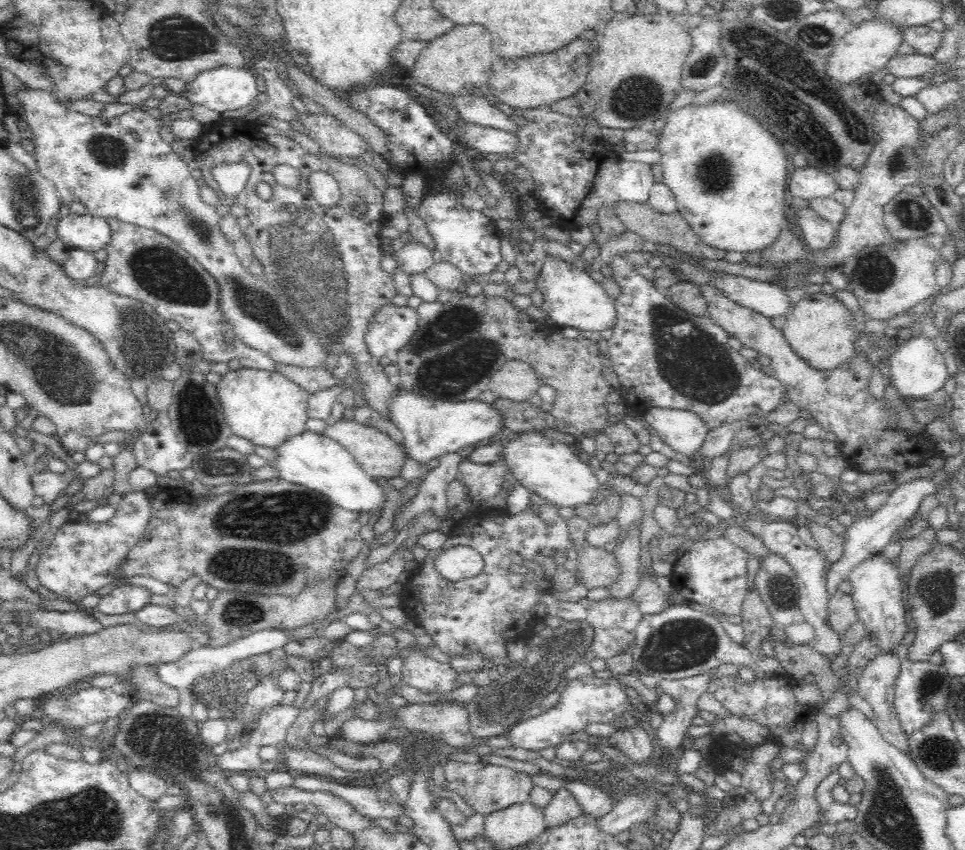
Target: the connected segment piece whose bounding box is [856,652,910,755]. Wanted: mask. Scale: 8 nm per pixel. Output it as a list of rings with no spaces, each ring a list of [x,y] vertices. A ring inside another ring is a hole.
[[[878,652],[866,664],[858,676],[859,682],[856,690],[859,695],[874,709],[875,726],[881,733],[882,739],[888,744],[898,748],[902,753],[910,755],[910,737],[907,736],[899,724],[899,717],[895,712],[895,681],[903,659],[889,652]]]

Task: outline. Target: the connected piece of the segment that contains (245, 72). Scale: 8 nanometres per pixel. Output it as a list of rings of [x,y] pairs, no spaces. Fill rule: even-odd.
[[[250,66],[236,67],[216,67],[209,71],[202,71],[194,80],[186,83],[185,91],[181,93],[183,98],[190,102],[202,104],[210,110],[222,113],[226,110],[236,110],[250,106],[256,96],[260,94],[256,74]]]

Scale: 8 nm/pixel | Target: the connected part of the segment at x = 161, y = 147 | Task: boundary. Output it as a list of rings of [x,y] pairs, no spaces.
[[[26,88],[27,91],[22,91],[17,97],[23,106],[23,111],[21,113],[25,118],[25,122],[34,135],[33,157],[37,162],[37,171],[48,180],[53,181],[53,184],[57,189],[57,196],[59,200],[61,200],[60,205],[68,206],[70,203],[77,202],[84,205],[86,209],[88,209],[88,214],[91,216],[106,220],[114,218],[127,224],[153,229],[154,232],[161,233],[167,238],[170,238],[170,240],[178,244],[184,249],[184,251],[188,252],[191,256],[194,256],[194,259],[199,262],[206,272],[214,278],[214,281],[217,282],[218,286],[220,286],[220,311],[222,311],[222,317],[232,325],[233,332],[236,332],[238,338],[241,338],[246,346],[250,346],[250,349],[262,350],[262,353],[269,354],[270,358],[273,358],[274,364],[308,368],[308,370],[318,370],[318,368],[325,367],[328,371],[336,365],[335,363],[337,362],[333,361],[333,359],[336,358],[333,357],[332,352],[327,352],[327,349],[323,347],[323,340],[320,339],[318,333],[310,330],[310,327],[306,327],[304,323],[298,323],[298,316],[294,315],[294,312],[290,312],[290,304],[286,304],[286,296],[282,296],[282,294],[278,292],[278,288],[274,288],[274,286],[268,284],[265,277],[259,278],[256,274],[252,274],[249,268],[245,268],[242,265],[242,261],[239,260],[238,254],[236,253],[235,242],[228,239],[223,234],[221,228],[222,216],[218,213],[216,206],[211,206],[210,204],[205,203],[202,198],[202,194],[200,193],[201,180],[192,175],[192,170],[188,167],[188,163],[184,161],[184,158],[180,154],[172,149],[172,145],[160,137],[160,133],[158,133],[160,128],[158,119],[148,115],[143,108],[132,109],[123,114],[109,118],[106,117],[105,119],[102,117],[91,117],[84,113],[70,111],[65,107],[62,107],[57,101],[52,99],[52,94],[50,92],[42,89]]]

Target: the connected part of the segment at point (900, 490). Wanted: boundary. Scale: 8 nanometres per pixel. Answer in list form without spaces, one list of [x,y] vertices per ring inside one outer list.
[[[916,478],[911,482],[902,483],[894,492],[890,493],[888,502],[873,511],[870,516],[856,518],[854,522],[845,530],[843,535],[843,548],[841,558],[834,562],[828,562],[824,572],[825,587],[827,595],[832,596],[838,592],[839,584],[849,580],[849,574],[858,566],[860,562],[866,560],[873,554],[880,553],[891,541],[892,536],[897,534],[897,530],[910,518],[916,514],[918,506],[927,495],[934,493],[937,481]]]

